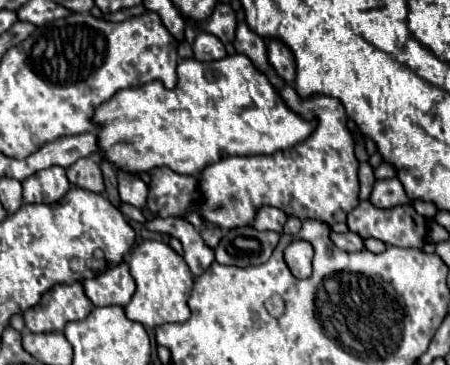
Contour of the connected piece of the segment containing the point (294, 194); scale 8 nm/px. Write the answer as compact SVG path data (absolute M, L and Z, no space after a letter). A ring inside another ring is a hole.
M246 22L238 24L234 48L240 54L246 54L256 68L260 68L270 82L280 90L288 108L306 119L306 115L316 115L316 130L294 148L270 154L270 156L232 156L224 158L218 164L208 166L200 174L200 192L202 206L200 214L206 222L218 224L220 228L238 228L254 220L254 214L260 206L276 206L288 210L288 214L298 216L300 220L320 220L328 226L344 222L346 214L358 204L359 200L369 199L375 182L374 170L368 162L361 162L358 172L358 160L354 154L354 138L346 124L344 106L332 96L313 96L300 98L290 86L278 78L274 68L268 62L264 38L248 28Z

